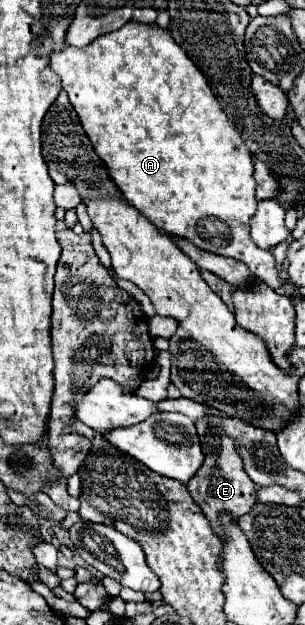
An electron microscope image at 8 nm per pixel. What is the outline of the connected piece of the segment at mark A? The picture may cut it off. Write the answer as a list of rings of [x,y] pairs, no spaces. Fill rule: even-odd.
[[[129,20],[123,28],[109,32],[107,36],[99,36],[99,40],[95,40],[91,46],[87,48],[65,48],[63,52],[55,52],[51,54],[51,70],[55,74],[61,76],[61,86],[63,90],[69,94],[69,102],[75,108],[95,152],[99,154],[99,158],[103,160],[103,164],[107,166],[107,172],[111,176],[111,180],[117,184],[117,188],[121,190],[123,198],[135,206],[145,218],[149,218],[159,230],[163,230],[169,236],[177,236],[177,238],[185,238],[189,242],[193,242],[197,248],[211,252],[211,254],[219,254],[219,256],[227,256],[233,260],[239,260],[243,264],[249,266],[249,270],[257,276],[257,280],[265,282],[267,286],[271,286],[273,290],[283,286],[283,278],[277,272],[277,264],[275,264],[275,256],[267,250],[261,250],[253,244],[251,234],[249,234],[249,220],[253,218],[255,210],[257,210],[257,198],[255,198],[255,178],[253,178],[253,158],[247,150],[247,146],[241,140],[241,134],[237,132],[235,124],[227,118],[227,114],[223,112],[219,100],[215,98],[213,90],[209,88],[205,76],[199,72],[199,68],[189,60],[189,56],[179,48],[179,44],[173,42],[171,34],[159,26],[147,26],[135,20]]]

